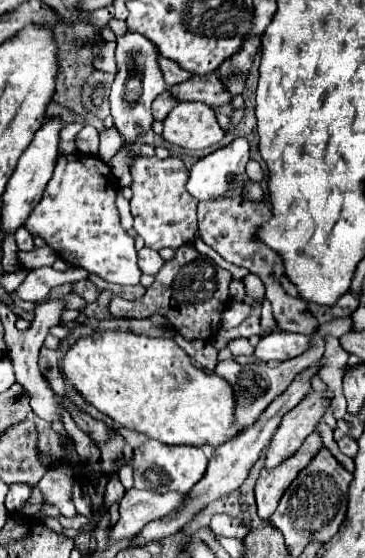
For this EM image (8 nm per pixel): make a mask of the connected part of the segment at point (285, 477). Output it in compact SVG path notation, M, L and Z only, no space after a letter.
M311 433L303 445L297 449L293 457L289 457L283 465L275 469L261 469L261 475L255 483L255 499L257 499L257 513L259 519L267 521L273 511L277 509L285 489L291 485L291 481L297 477L297 473L309 465L309 461L315 457L315 453L323 447L319 433Z

